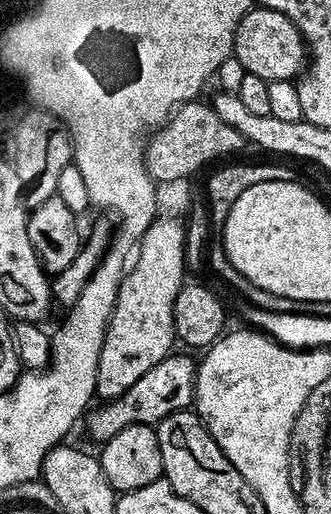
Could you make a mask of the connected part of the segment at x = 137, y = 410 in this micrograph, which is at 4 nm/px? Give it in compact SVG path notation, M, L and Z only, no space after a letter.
M173 353L167 355L146 377L134 381L126 393L122 393L117 399L109 399L101 402L101 407L93 406L87 412L88 435L97 439L97 444L104 444L114 433L122 433L130 425L155 425L161 423L170 413L175 411L187 411L193 406L196 398L196 369L198 363L188 355Z

